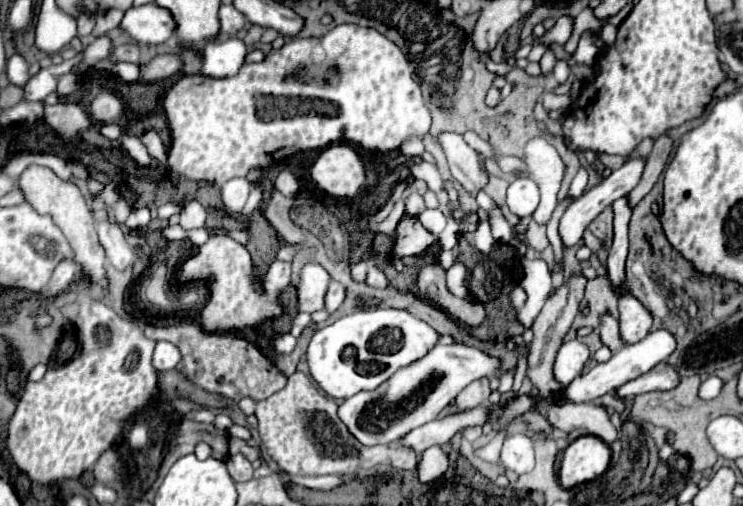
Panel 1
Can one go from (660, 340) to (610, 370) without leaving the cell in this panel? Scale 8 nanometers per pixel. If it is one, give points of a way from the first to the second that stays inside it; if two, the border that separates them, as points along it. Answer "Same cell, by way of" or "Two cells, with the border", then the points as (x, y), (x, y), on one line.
Same cell, by way of (634, 355)

